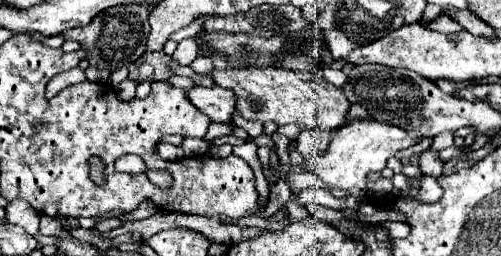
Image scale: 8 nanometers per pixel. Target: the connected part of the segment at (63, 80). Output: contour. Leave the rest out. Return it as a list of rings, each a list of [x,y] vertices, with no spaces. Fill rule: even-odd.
[[[75,67],[69,71],[63,72],[50,80],[45,90],[45,97],[50,100],[64,88],[83,82],[86,80],[84,71]]]

